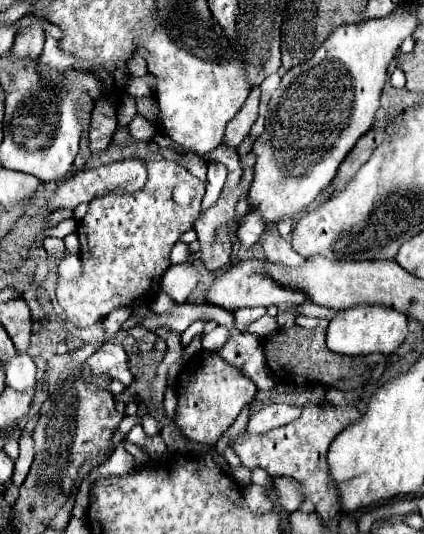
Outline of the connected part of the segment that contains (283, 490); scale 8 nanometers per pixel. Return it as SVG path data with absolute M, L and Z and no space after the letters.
M284 476L272 478L272 490L278 498L278 506L286 512L294 512L302 502L300 484L296 484L292 478L284 478Z

